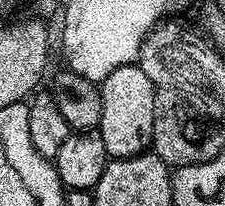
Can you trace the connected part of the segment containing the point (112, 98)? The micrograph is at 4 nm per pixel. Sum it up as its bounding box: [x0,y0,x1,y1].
[99,65,158,159]

